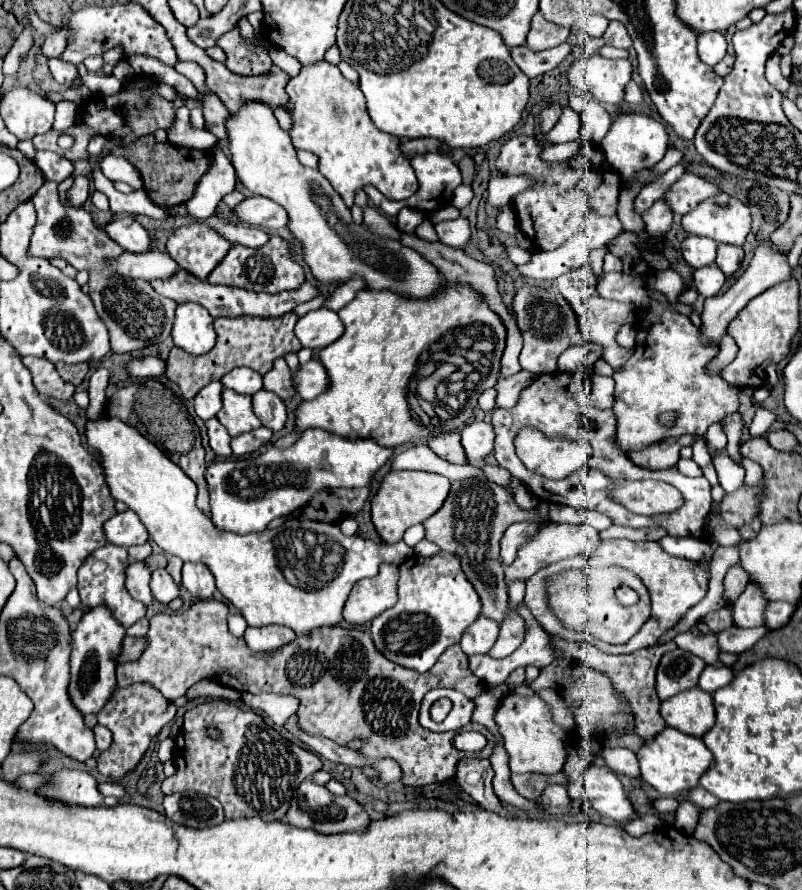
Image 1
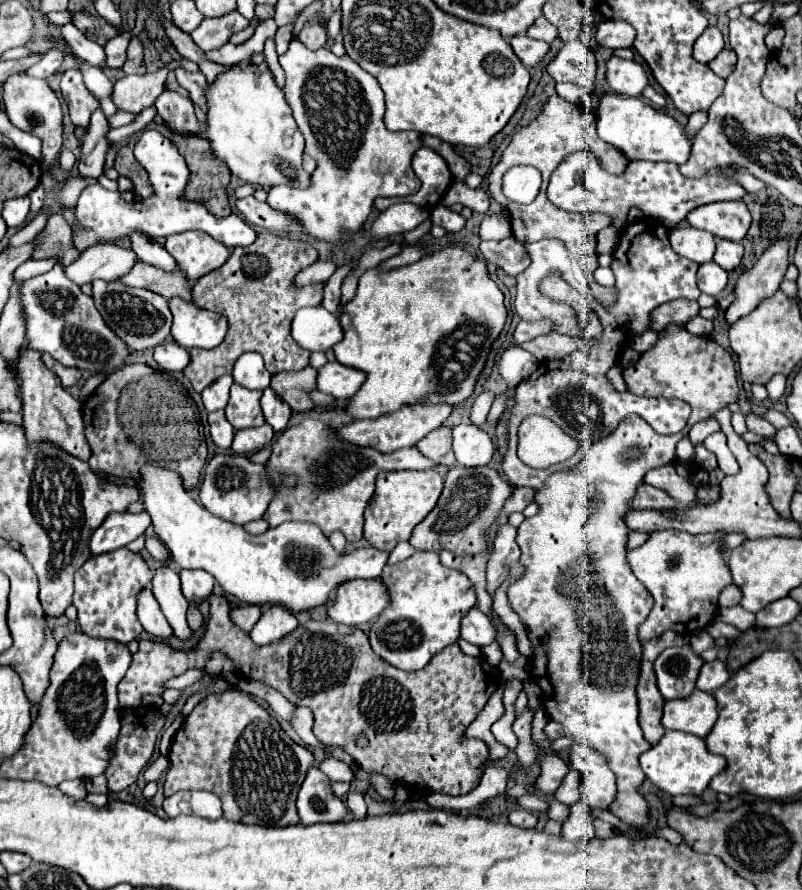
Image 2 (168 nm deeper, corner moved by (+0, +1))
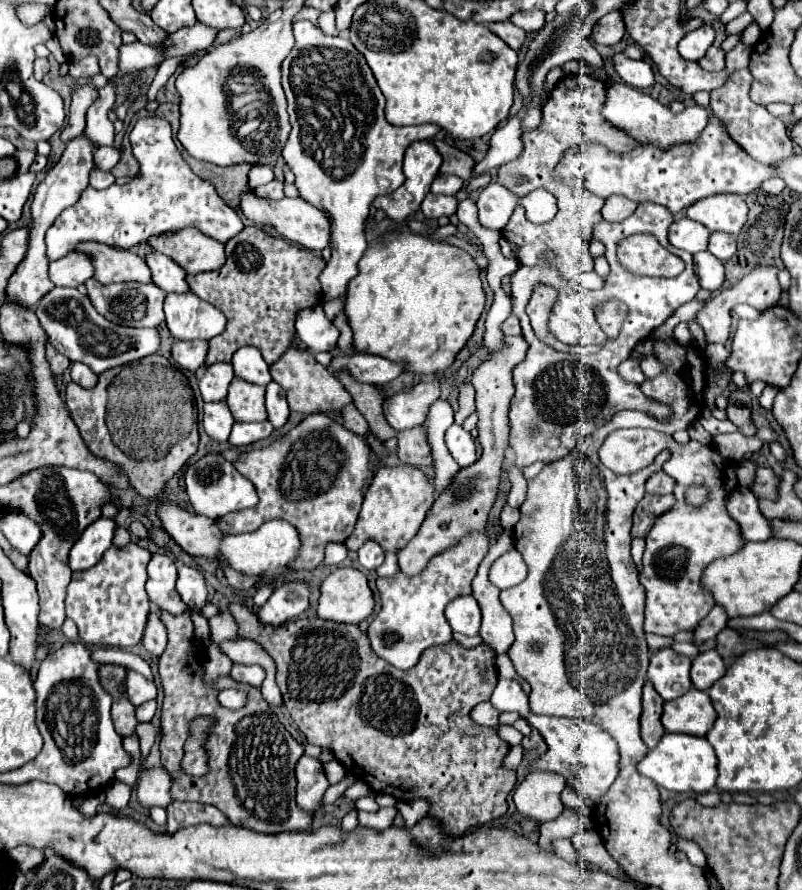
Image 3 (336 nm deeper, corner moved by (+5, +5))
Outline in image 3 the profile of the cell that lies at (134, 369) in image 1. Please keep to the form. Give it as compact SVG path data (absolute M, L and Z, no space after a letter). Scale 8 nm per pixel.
M174 341L172 345L174 363L192 373L204 369L206 353L208 353L208 341Z

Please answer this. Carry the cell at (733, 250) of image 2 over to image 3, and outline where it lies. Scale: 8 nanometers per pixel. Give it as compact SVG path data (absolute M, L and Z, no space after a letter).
M712 233L708 241L708 251L720 261L728 261L736 253L736 237L728 233Z

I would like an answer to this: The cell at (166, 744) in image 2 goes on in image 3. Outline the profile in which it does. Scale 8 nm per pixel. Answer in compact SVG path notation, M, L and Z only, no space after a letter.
M152 555L148 563L148 583L146 591L152 603L156 603L160 609L172 613L172 615L182 615L188 607L180 599L176 587L176 565L168 555Z

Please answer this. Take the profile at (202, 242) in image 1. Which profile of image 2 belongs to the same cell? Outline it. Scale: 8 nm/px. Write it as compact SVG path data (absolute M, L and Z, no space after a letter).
M201 231L171 235L167 237L165 249L175 257L179 269L193 281L215 271L229 257L229 249L223 247L223 243L217 243L211 235Z

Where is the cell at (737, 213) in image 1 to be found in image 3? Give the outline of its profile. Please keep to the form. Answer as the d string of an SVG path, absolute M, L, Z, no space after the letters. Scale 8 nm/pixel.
M710 195L696 203L692 203L686 211L692 221L702 223L710 231L724 231L738 235L742 225L746 223L748 205L740 195Z

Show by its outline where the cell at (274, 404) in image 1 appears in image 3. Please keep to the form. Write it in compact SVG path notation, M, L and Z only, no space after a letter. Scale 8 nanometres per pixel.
M274 381L266 385L266 409L268 409L268 421L276 429L280 429L290 415L290 409L288 409L288 403L286 403L286 393Z

